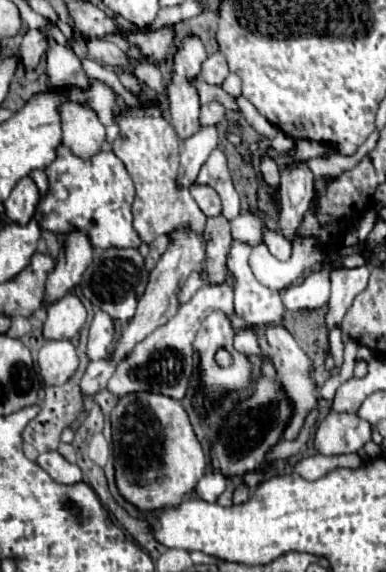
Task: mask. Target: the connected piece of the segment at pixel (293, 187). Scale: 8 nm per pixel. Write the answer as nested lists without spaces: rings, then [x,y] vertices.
[[[293,161],[281,171],[281,215],[279,215],[279,233],[287,239],[297,237],[297,225],[301,225],[305,211],[315,195],[315,177],[303,161]]]

